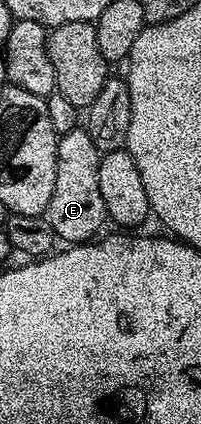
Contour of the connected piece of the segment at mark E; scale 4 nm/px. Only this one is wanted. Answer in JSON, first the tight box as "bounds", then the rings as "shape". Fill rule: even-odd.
{"bounds":[48,126,107,245],"shape":[[[81,126],[70,132],[60,133],[57,141],[57,169],[55,190],[51,194],[48,217],[58,241],[66,245],[83,244],[92,241],[104,224],[107,224],[103,194],[99,194],[99,162],[102,153],[91,142],[91,134]]]}

